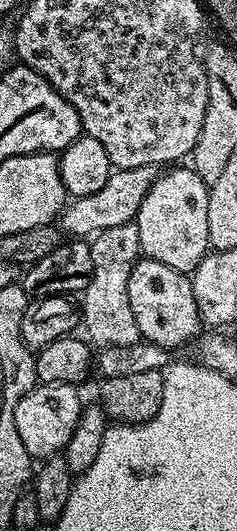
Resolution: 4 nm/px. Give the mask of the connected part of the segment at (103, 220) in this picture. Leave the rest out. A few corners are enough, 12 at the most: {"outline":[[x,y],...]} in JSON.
{"outline":[[154,166],[112,169],[57,219],[72,239],[134,222]]}

